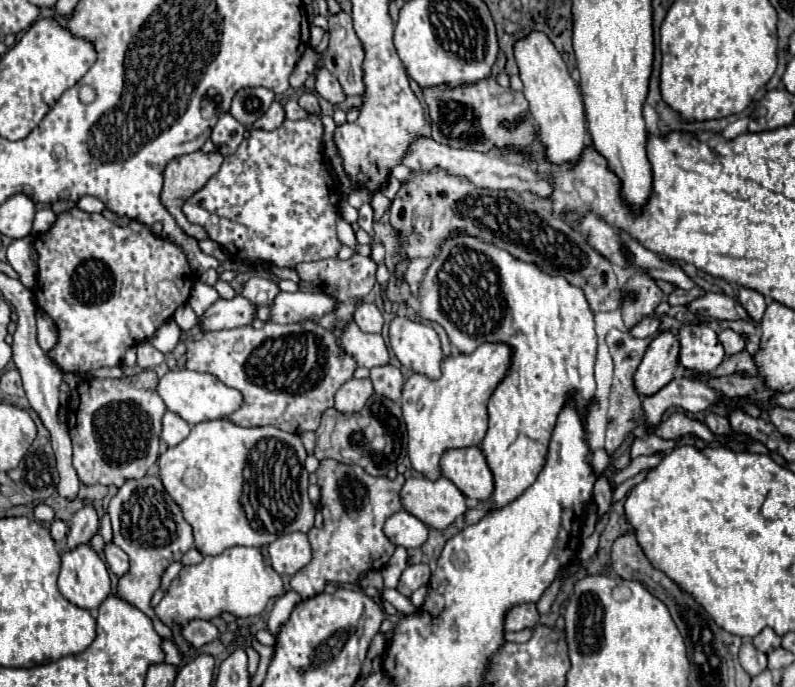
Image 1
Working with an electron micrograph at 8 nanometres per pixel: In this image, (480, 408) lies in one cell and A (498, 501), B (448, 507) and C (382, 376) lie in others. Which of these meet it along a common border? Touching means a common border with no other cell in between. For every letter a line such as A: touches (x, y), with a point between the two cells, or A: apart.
A: touches (498, 383)
B: touches (431, 478)
C: touches (401, 390)

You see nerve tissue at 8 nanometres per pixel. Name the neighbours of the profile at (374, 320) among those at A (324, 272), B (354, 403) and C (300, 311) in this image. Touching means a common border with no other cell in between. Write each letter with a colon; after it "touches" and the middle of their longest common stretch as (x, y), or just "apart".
A: touches (355, 308)
B: apart
C: apart

